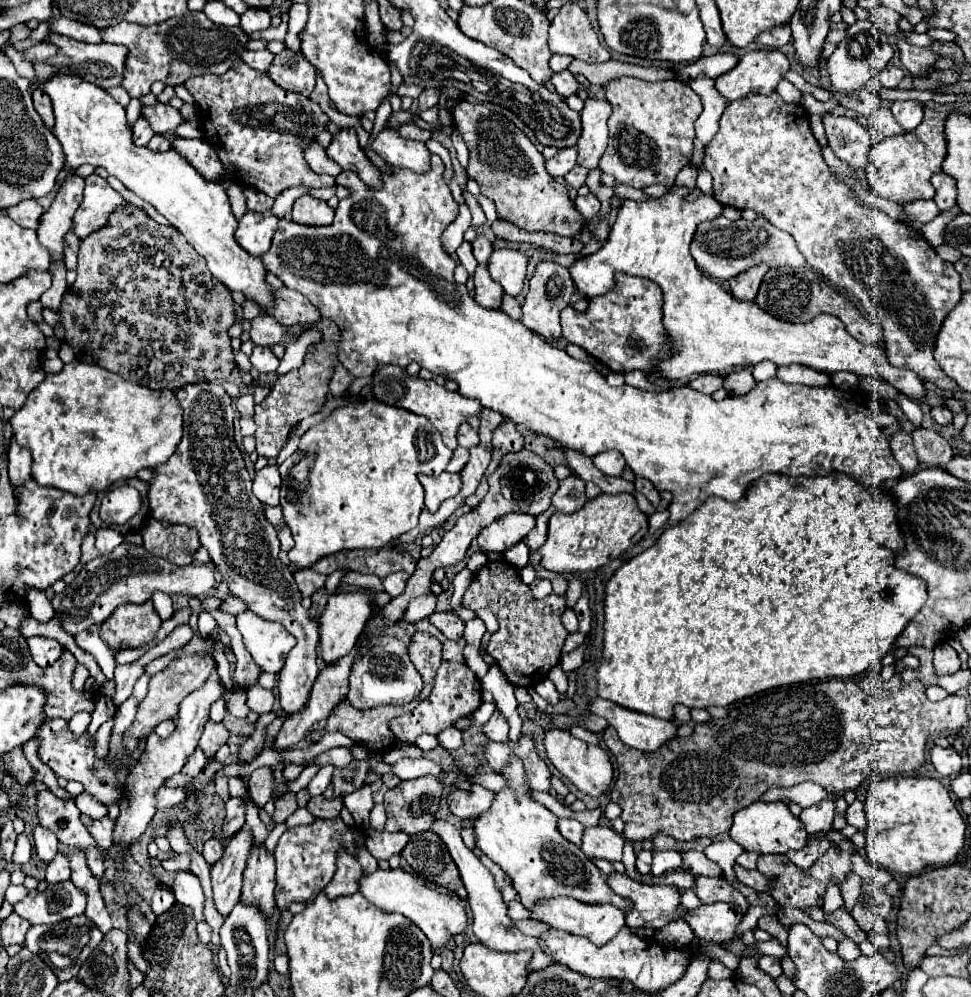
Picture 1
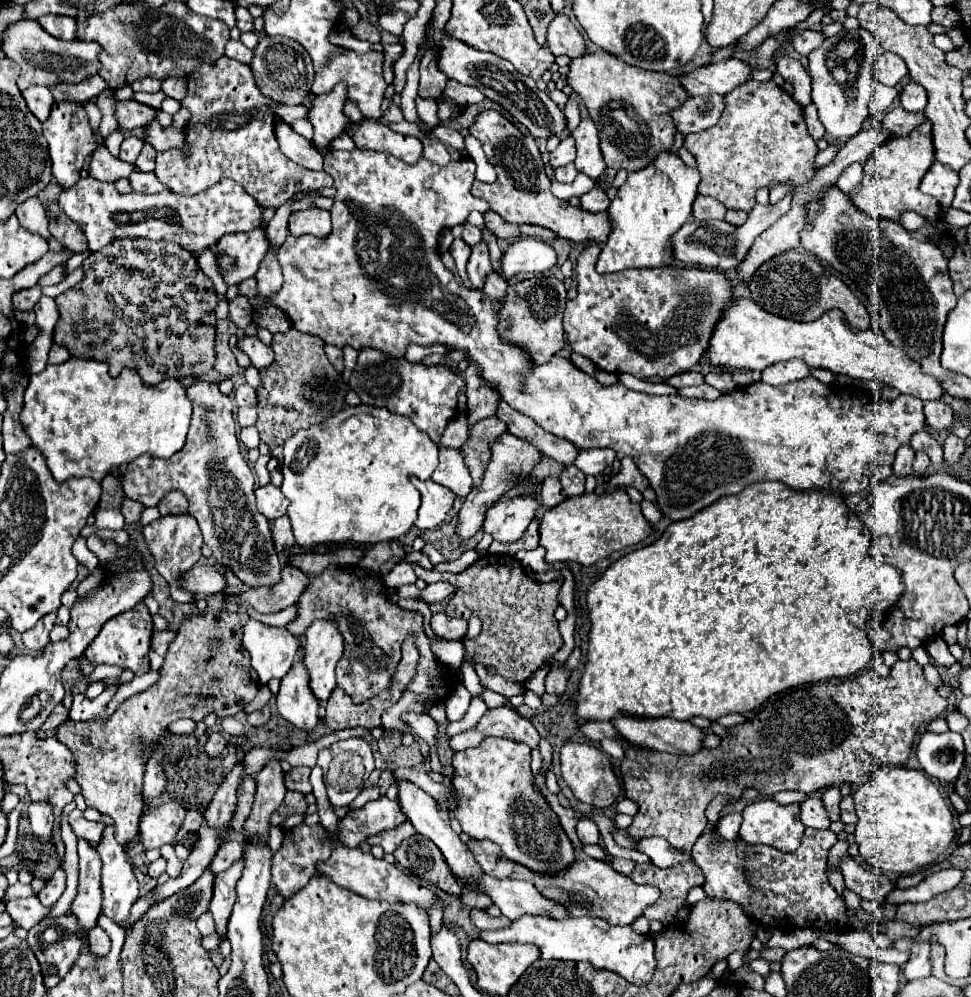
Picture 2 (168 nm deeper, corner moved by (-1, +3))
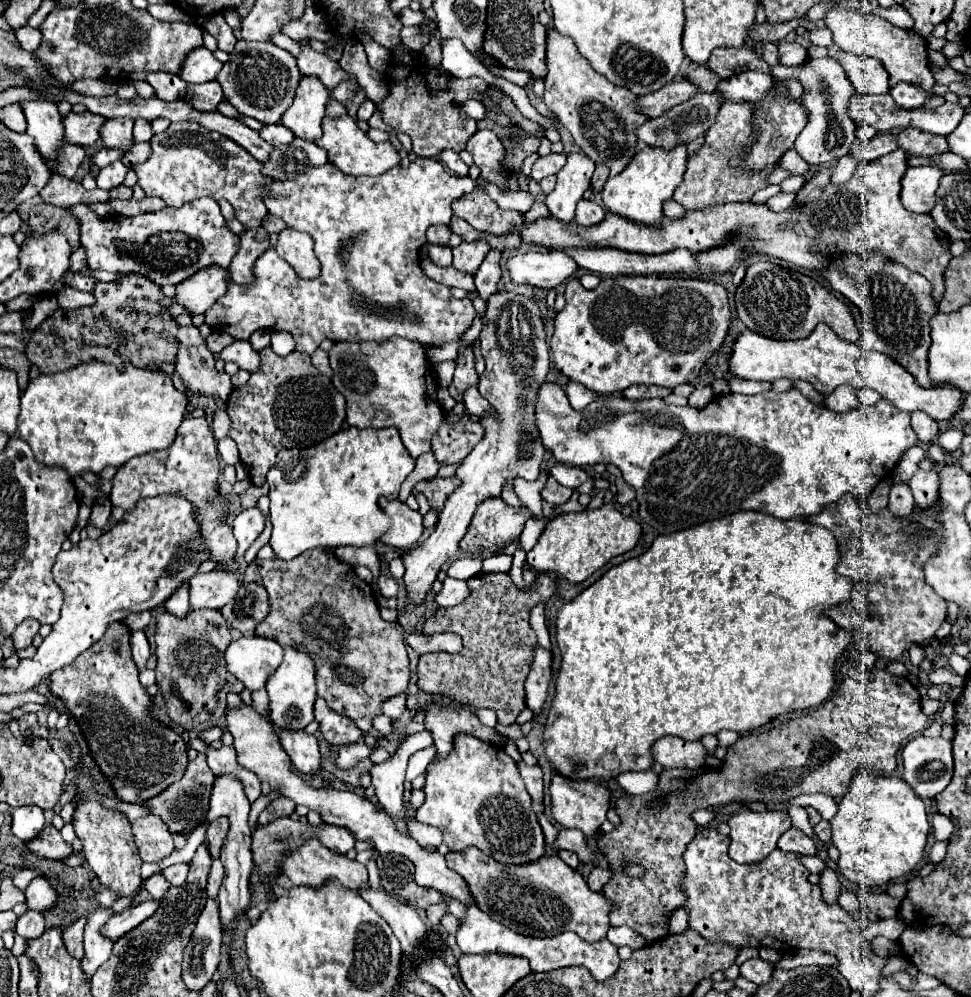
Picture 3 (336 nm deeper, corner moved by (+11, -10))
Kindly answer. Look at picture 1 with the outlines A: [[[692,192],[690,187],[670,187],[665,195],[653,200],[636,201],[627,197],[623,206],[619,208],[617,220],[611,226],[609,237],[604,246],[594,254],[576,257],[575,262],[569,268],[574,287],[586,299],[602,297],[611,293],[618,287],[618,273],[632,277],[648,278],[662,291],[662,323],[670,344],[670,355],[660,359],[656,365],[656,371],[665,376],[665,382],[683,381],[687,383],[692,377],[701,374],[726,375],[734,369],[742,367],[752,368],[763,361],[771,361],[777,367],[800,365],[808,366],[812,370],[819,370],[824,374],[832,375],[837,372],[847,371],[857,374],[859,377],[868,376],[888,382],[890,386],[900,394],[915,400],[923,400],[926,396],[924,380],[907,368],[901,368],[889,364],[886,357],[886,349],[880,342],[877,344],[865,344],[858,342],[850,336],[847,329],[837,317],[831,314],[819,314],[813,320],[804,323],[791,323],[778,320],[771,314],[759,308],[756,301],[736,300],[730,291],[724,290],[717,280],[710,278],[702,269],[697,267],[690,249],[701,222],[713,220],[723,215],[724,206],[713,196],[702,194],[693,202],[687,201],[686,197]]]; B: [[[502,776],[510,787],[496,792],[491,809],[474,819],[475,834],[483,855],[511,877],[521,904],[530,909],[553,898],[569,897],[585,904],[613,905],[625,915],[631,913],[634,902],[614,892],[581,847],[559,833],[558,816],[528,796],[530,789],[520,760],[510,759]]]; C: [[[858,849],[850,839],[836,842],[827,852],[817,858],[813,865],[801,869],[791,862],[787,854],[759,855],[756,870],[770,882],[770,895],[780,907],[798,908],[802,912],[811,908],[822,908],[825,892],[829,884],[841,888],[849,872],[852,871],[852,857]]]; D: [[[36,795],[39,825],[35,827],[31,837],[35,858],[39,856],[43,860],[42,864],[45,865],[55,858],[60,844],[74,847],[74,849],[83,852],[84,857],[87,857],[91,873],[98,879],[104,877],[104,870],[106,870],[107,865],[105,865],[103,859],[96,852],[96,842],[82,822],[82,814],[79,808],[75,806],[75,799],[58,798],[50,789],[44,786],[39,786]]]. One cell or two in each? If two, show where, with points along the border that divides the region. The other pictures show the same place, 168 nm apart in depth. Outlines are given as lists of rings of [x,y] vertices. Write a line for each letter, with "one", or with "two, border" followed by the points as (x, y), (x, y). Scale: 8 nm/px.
A: one
B: one
C: one
D: two, border (39, 825), (49, 829), (60, 843)

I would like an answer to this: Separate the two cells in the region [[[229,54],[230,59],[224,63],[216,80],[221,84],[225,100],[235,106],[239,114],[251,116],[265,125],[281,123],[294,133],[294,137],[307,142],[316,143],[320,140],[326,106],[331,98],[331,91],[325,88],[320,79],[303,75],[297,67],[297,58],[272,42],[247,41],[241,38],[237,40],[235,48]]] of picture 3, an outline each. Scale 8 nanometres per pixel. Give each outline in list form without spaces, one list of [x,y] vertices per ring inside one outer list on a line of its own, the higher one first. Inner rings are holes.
[[[242,38],[237,40],[235,48],[229,54],[230,59],[224,63],[224,67],[216,77],[224,91],[225,100],[235,106],[239,114],[251,116],[265,125],[281,123],[281,117],[296,97],[296,90],[303,75],[297,67],[297,58],[272,42],[247,41]]]
[[[302,75],[296,97],[281,117],[281,124],[294,133],[294,137],[316,143],[322,137],[322,122],[331,91],[315,76]]]

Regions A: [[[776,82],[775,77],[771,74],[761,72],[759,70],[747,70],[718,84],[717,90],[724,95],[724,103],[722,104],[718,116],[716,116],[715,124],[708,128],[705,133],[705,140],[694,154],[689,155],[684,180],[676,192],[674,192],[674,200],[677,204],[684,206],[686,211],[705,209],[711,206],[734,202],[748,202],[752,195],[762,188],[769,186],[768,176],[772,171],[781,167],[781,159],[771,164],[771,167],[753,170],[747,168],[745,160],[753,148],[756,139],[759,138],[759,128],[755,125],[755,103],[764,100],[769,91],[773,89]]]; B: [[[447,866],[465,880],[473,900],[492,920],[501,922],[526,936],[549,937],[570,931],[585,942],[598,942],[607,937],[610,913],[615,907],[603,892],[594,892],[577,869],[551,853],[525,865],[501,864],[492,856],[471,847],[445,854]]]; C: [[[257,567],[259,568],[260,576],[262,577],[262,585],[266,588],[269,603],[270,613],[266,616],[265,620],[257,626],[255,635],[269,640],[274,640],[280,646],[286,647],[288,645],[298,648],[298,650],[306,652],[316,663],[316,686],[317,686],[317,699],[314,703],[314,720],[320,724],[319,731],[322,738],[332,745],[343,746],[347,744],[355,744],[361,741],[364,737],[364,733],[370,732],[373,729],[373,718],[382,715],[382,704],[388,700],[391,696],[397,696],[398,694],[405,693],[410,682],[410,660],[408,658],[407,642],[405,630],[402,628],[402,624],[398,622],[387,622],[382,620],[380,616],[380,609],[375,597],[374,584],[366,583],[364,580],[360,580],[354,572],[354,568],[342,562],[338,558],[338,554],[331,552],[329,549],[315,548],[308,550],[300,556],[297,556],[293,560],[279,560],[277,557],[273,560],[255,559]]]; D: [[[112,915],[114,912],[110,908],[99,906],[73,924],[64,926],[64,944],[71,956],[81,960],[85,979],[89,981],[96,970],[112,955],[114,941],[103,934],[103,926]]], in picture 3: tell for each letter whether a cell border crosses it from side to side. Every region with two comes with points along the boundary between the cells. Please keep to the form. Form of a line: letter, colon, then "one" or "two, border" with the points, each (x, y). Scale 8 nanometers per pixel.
A: two, border (725, 101), (743, 99), (754, 103)
B: one
C: two, border (317, 697), (321, 697), (334, 710), (349, 717), (363, 733)
D: two, border (85, 917), (82, 932), (84, 955), (81, 961)

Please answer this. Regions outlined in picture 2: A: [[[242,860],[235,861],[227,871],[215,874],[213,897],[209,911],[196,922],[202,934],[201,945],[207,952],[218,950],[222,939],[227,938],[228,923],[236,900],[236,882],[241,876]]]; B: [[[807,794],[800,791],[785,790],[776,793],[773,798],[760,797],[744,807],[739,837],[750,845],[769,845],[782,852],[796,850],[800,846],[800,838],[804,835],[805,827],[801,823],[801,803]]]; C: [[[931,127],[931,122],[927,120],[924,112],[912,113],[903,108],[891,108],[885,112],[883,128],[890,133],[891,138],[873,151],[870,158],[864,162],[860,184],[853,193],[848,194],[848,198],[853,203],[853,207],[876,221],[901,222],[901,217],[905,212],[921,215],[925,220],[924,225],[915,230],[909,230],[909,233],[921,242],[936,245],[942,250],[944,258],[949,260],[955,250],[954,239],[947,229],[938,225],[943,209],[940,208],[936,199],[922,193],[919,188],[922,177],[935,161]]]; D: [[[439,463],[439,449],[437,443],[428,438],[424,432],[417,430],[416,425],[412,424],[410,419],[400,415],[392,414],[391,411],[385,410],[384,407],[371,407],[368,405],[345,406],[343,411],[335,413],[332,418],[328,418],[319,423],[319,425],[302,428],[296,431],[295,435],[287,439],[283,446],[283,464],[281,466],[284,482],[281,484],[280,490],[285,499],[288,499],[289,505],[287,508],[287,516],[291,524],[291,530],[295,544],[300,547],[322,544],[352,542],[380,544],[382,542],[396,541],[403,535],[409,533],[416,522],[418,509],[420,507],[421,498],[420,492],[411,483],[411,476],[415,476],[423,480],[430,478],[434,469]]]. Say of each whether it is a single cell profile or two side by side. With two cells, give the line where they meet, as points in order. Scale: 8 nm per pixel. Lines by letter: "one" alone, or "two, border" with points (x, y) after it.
A: two, border (209, 911), (215, 924), (215, 931), (203, 936)
B: two, border (774, 797), (778, 802), (784, 804), (791, 802), (800, 803)
C: two, border (927, 120), (905, 135), (891, 136)
D: one

